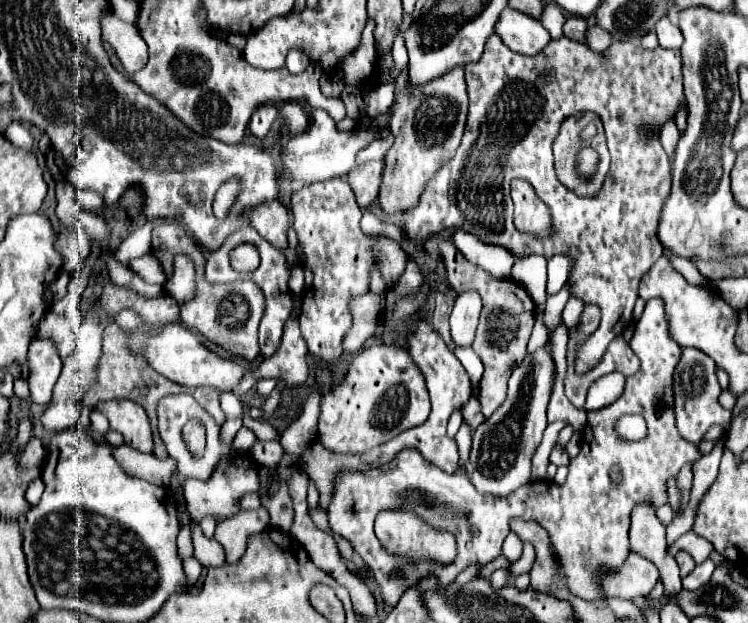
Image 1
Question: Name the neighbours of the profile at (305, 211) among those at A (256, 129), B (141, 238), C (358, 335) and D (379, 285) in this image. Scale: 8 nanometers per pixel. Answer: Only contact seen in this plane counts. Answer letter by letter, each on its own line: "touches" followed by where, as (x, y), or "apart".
A: apart
B: apart
C: touches (352, 318)
D: touches (380, 272)

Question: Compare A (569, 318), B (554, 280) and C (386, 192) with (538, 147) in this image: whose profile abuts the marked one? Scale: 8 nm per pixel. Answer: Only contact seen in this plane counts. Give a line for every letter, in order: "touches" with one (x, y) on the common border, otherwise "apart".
A: touches (578, 298)
B: touches (569, 260)
C: touches (446, 162)

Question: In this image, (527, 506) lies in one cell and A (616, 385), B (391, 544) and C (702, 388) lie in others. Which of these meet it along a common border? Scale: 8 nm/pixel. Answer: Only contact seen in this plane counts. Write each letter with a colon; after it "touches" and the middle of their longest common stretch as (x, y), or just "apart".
A: touches (613, 401)
B: touches (417, 518)
C: touches (673, 399)

